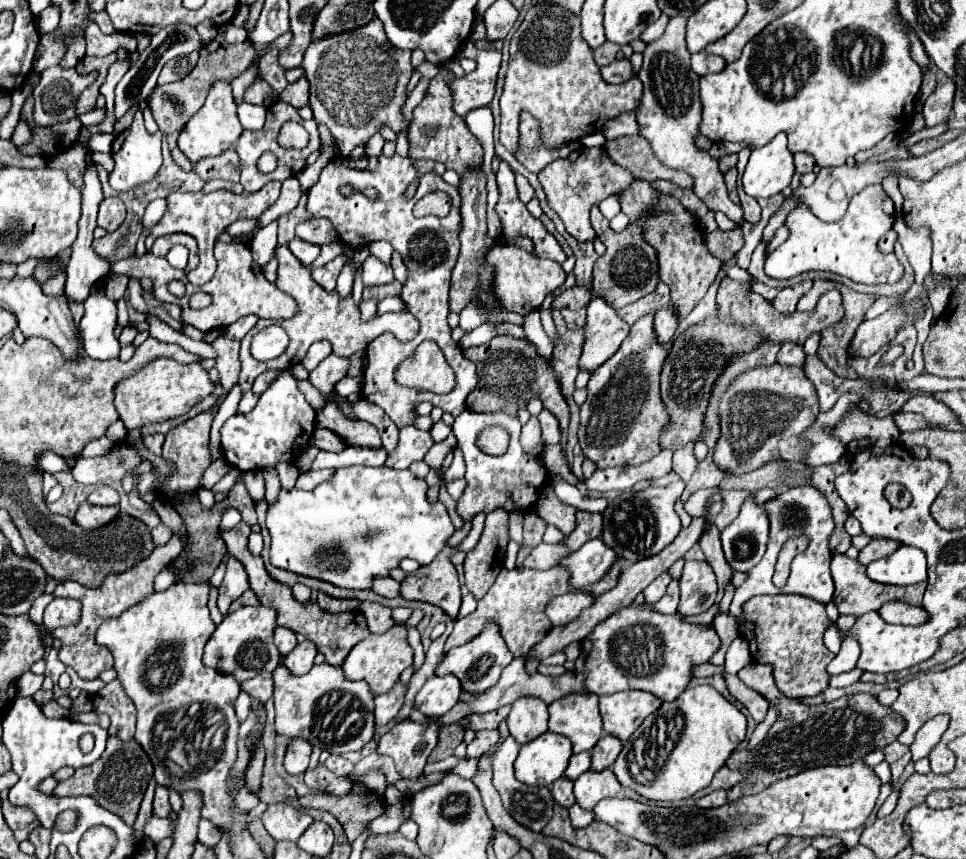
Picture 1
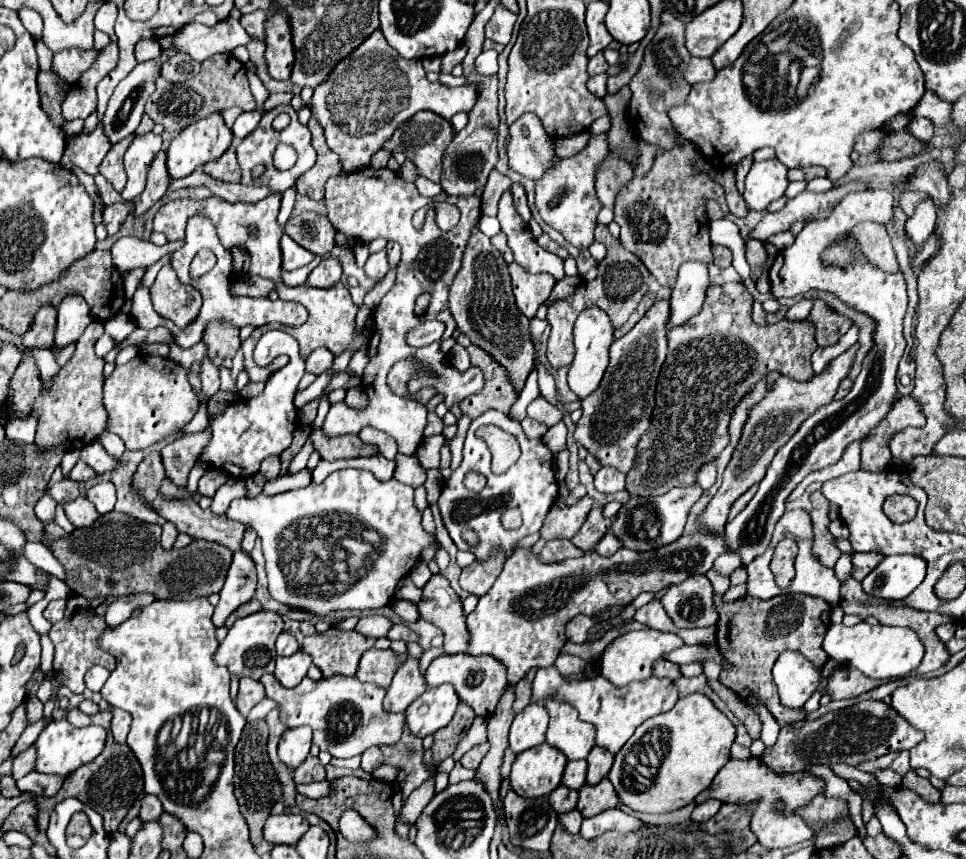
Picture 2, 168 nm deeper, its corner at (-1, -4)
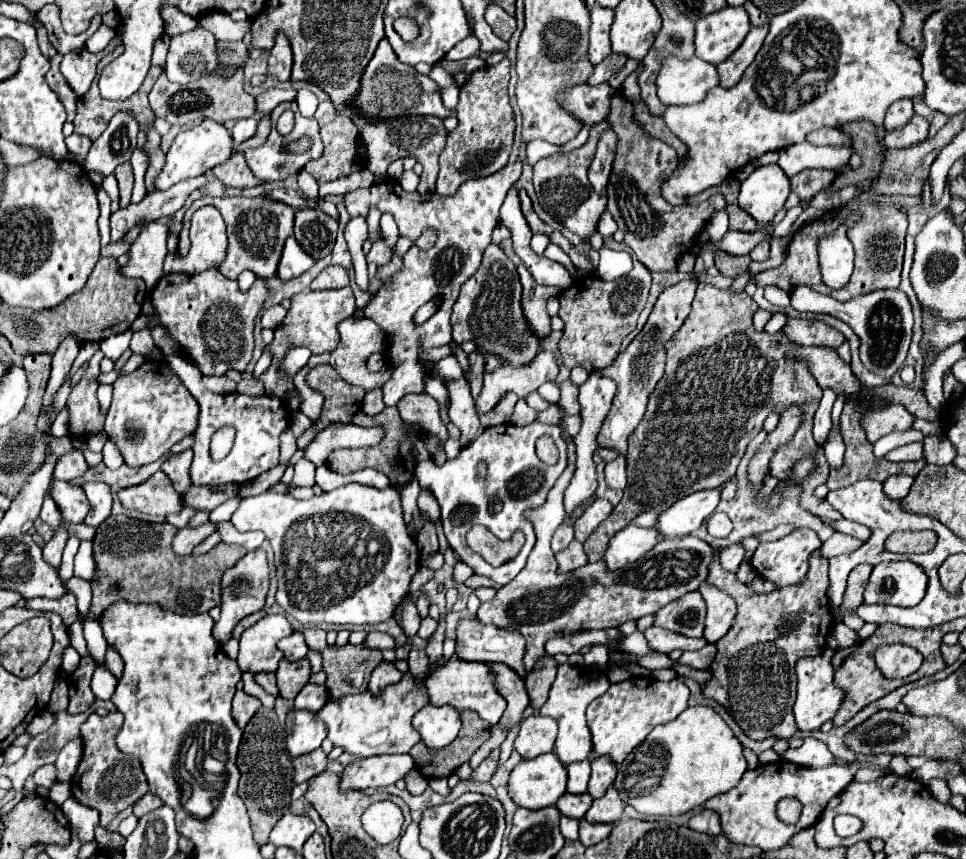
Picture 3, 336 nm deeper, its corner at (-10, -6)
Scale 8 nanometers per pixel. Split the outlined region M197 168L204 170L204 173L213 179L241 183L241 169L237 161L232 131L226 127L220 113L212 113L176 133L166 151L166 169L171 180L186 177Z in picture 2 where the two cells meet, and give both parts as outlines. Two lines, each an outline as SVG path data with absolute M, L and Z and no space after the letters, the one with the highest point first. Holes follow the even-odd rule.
M212 113L201 121L191 123L176 133L166 151L166 169L171 180L190 175L195 169L202 168L206 163L219 159L226 149L233 144L231 128L226 127L220 113Z
M230 144L219 159L206 163L201 169L213 179L241 183L241 169L237 161L236 145Z

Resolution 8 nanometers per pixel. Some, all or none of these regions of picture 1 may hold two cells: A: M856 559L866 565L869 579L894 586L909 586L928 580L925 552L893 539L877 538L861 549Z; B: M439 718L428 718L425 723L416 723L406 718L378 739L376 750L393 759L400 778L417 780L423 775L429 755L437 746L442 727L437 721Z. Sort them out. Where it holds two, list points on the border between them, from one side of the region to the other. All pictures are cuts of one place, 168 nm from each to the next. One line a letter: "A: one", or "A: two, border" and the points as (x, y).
A: two, border (900, 546), (889, 554), (871, 561), (866, 566)
B: one

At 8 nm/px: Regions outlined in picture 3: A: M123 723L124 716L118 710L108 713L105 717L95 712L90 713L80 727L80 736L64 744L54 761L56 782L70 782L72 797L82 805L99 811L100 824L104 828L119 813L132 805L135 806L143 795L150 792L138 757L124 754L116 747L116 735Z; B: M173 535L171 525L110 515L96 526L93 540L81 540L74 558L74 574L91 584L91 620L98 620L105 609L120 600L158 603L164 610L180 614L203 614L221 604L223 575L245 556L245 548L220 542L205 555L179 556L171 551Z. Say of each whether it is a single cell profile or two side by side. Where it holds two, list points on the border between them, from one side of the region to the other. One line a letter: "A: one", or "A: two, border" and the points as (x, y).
A: two, border (80, 735), (83, 743), (82, 757), (74, 774), (69, 779), (70, 781)
B: two, border (92, 540), (91, 554), (94, 562), (94, 577), (89, 581)

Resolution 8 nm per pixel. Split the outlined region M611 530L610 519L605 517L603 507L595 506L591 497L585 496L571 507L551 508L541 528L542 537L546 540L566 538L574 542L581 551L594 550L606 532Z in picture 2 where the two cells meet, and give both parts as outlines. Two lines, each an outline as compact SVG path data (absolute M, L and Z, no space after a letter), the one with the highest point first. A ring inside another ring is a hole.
M585 496L571 507L551 508L541 528L542 537L546 540L556 538L572 539L586 522L594 500Z
M595 506L590 510L586 522L571 541L581 551L588 552L594 550L596 544L606 535L608 530L611 530L610 519L605 517L603 507Z

